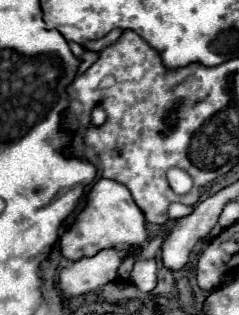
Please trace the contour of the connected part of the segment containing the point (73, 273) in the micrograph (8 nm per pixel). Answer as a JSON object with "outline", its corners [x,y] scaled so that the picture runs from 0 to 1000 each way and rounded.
{"outline":[[[435,787],[393,813],[335,819],[251,863],[243,914],[276,946],[343,940],[485,889],[485,857],[536,794]]]}

